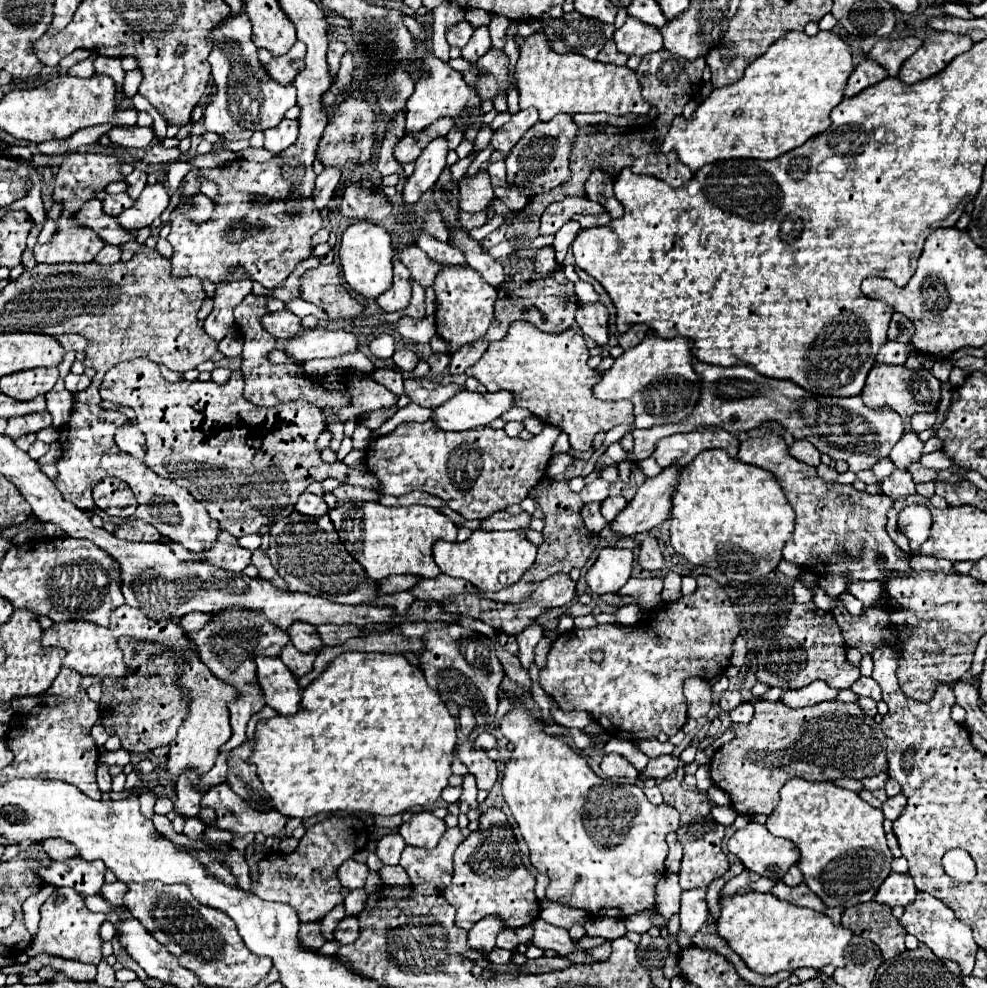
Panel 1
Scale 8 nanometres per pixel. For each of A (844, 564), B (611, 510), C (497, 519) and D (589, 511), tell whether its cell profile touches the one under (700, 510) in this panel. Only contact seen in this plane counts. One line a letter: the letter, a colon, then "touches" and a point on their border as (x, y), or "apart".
A: touches (781, 490)
B: apart
C: apart
D: apart

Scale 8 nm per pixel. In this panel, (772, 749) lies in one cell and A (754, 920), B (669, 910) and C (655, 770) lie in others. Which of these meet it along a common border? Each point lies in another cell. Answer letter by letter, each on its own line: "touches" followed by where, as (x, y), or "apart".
A: apart
B: apart
C: apart

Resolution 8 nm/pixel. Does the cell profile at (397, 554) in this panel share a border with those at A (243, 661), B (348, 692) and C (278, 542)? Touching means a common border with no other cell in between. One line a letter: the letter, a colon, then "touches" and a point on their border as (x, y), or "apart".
A: apart
B: apart
C: touches (348, 550)

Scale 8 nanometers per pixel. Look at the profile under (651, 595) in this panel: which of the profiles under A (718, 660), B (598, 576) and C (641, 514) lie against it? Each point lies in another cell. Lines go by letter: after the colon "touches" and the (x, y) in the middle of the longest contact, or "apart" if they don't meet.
A: touches (657, 609)
B: touches (624, 584)
C: apart

